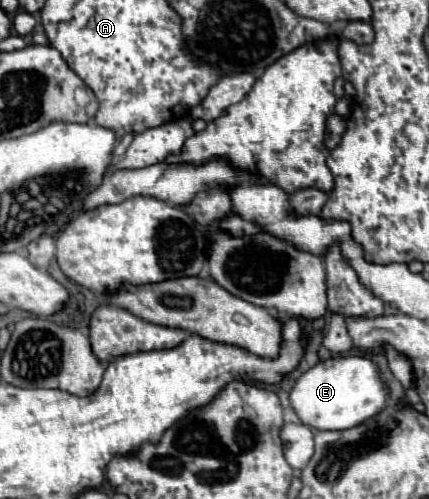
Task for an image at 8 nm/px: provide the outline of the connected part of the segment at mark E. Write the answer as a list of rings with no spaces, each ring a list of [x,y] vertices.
[[[362,355],[322,361],[300,375],[290,391],[290,405],[298,419],[318,431],[342,431],[374,417],[386,405],[386,387],[378,377],[374,361]]]

